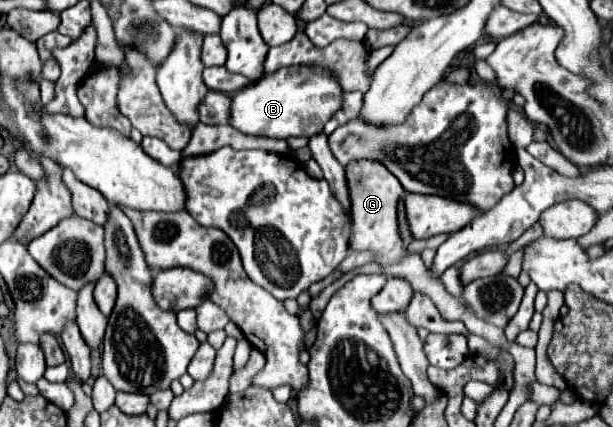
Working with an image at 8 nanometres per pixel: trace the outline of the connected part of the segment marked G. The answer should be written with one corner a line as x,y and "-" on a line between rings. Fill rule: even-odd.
371,160
349,162
345,166
345,174
347,174
347,190
349,190
349,200
351,200
351,206
349,206
349,214
351,214
349,250
351,252
371,250
375,254
375,262
385,270
385,276
407,280
415,292
425,294
433,300
433,304
439,308
443,318
461,320
473,334
489,338
491,342
495,342
499,346
501,346
501,342
507,344
507,338
501,328
479,320
475,314
467,314
467,310
459,310
459,304
447,294
443,284
431,282
431,278
427,278
427,268
425,268
421,256
411,254
407,250
407,246
403,244
403,238
399,234
399,224
397,224
397,204
403,194
403,186
399,184
399,180
387,168
383,168
379,162
371,162

